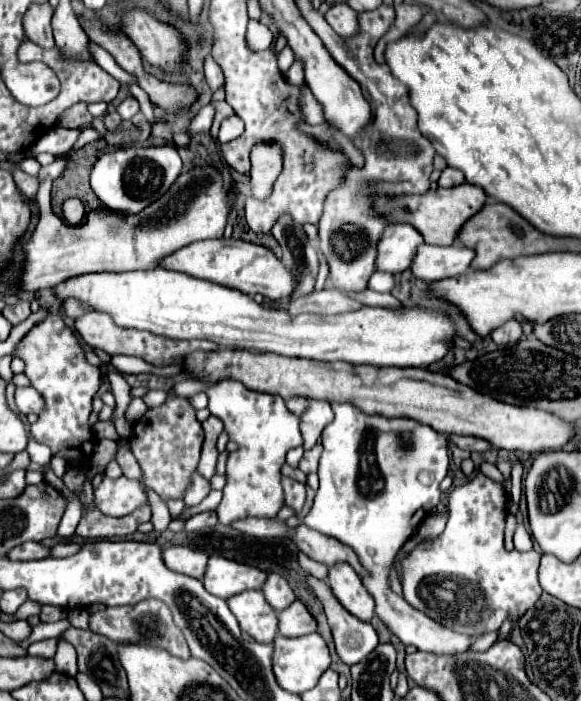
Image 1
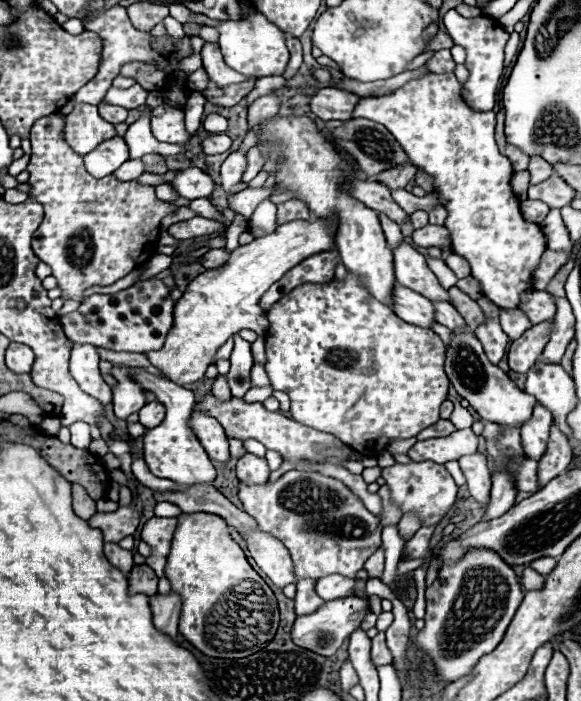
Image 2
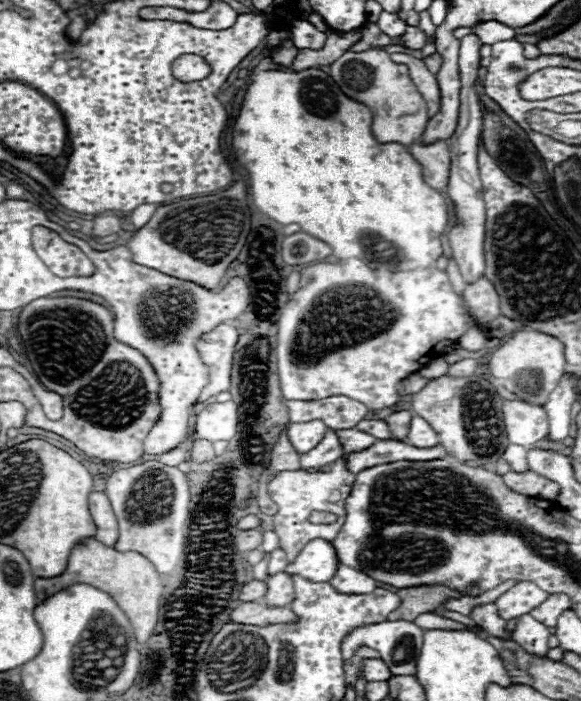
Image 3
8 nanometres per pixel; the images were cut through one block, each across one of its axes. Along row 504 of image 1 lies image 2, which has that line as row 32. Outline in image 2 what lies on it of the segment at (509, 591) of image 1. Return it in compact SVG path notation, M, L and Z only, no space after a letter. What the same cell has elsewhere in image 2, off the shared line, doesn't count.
M448 10L442 18L448 34L456 44L466 50L466 68L468 80L464 82L462 96L466 104L478 112L488 112L496 104L496 90L500 84L502 70L504 70L504 46L508 42L508 32L492 18L478 16L478 18L462 18L456 10Z

